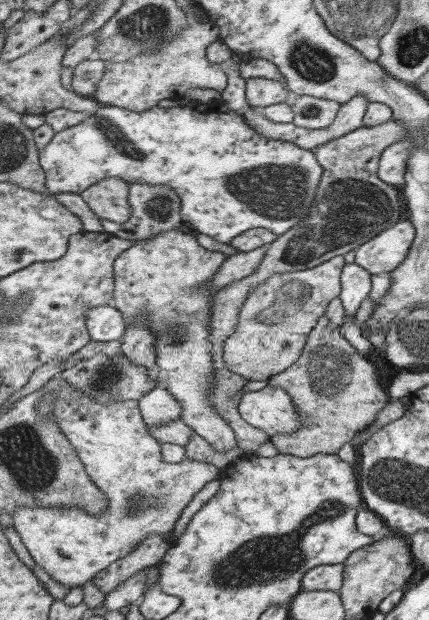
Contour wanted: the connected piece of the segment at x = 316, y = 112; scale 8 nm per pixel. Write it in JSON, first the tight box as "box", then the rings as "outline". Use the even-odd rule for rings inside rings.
{"box":[292,95,339,129],"outline":[[[299,95],[292,105],[293,123],[306,129],[322,129],[335,118],[339,108],[336,101]]]}

